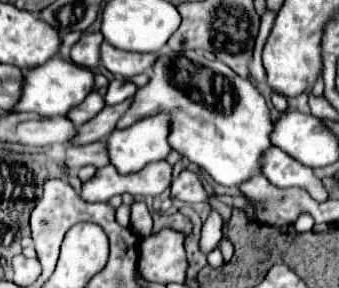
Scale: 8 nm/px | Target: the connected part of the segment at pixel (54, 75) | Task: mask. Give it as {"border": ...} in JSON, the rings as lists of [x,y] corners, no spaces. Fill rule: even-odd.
{"border":[[[53,57],[47,65],[39,65],[39,69],[25,71],[25,77],[27,81],[23,83],[23,101],[19,103],[19,111],[33,111],[41,117],[67,117],[69,111],[81,105],[95,87],[95,73],[91,69],[81,69],[61,57]]]}

